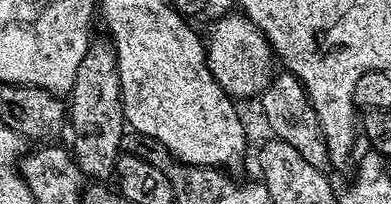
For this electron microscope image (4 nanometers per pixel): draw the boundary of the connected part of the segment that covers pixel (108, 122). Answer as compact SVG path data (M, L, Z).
M94 38L89 44L75 85L67 96L67 123L73 127L71 154L81 169L82 176L93 181L105 181L116 172L117 156L122 154L121 139L125 136L127 124L121 104L121 86L117 54L108 38Z

